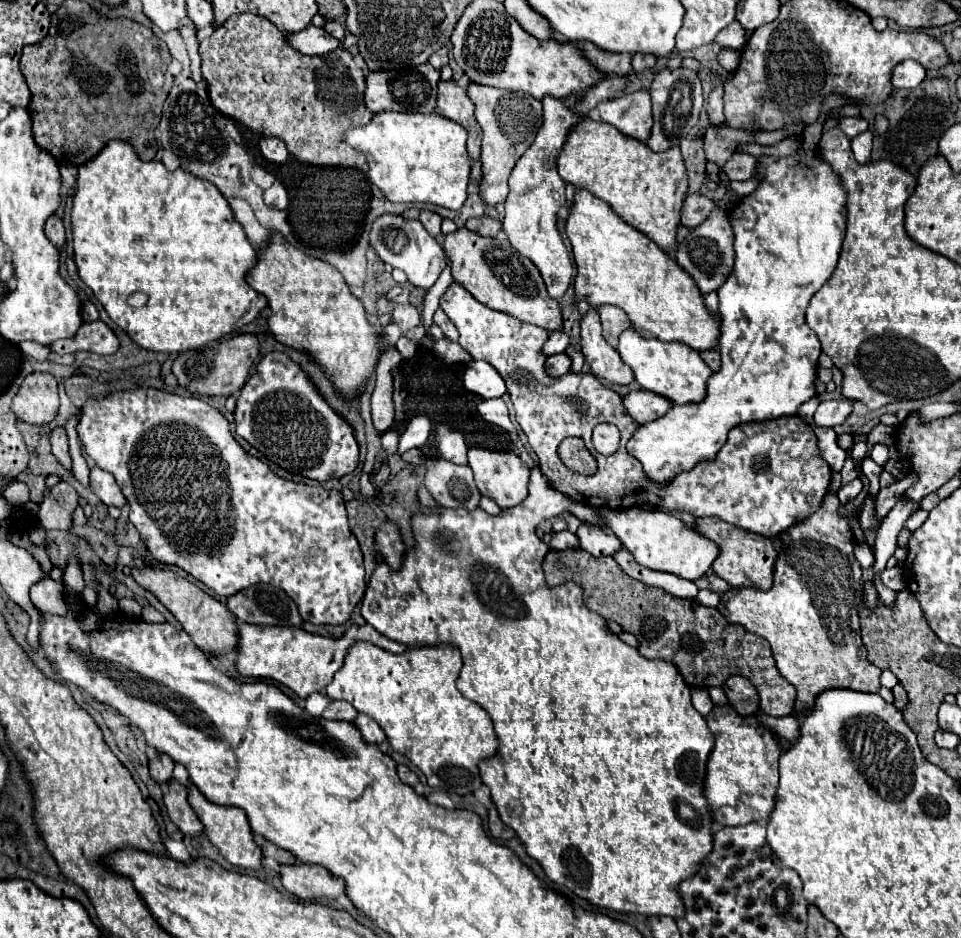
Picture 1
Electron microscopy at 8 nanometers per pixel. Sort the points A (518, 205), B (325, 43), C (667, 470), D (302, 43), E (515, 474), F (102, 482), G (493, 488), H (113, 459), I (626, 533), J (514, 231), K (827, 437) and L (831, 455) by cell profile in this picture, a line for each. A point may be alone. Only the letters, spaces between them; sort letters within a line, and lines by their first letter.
A J
B D
C
E G
F
H
I
K L

